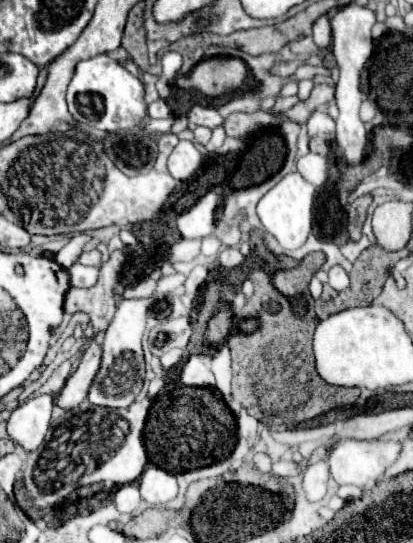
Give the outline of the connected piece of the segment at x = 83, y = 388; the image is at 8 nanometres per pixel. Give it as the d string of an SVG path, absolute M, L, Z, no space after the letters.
M92 339L88 349L82 355L78 369L74 371L74 375L68 377L64 389L58 397L58 405L62 409L74 409L76 405L80 405L82 401L88 399L88 389L100 369L100 357L102 357L102 347Z

